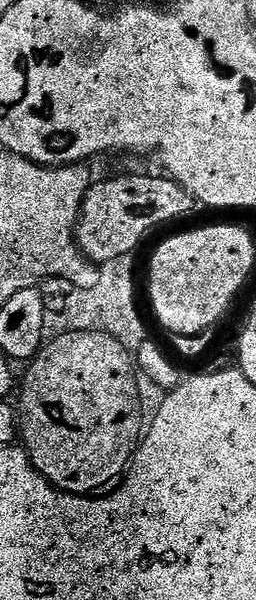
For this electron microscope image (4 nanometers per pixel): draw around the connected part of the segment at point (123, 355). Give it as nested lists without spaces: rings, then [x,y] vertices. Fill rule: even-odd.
[[[64,331],[61,337],[54,341],[49,340],[41,348],[40,352],[32,359],[28,370],[22,373],[22,380],[18,385],[18,397],[20,393],[20,405],[18,404],[18,437],[22,442],[32,466],[57,489],[63,493],[78,493],[81,495],[92,495],[103,485],[111,486],[117,479],[123,478],[127,468],[132,463],[132,455],[136,451],[136,446],[142,440],[142,425],[140,429],[140,385],[138,380],[138,370],[134,364],[133,354],[118,339],[114,339],[105,333],[98,331]]]

